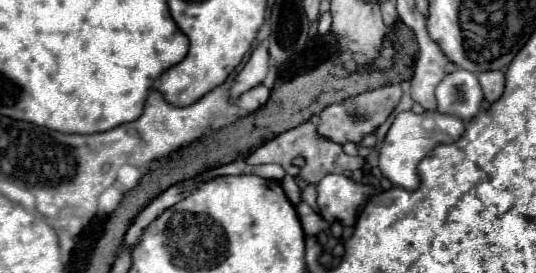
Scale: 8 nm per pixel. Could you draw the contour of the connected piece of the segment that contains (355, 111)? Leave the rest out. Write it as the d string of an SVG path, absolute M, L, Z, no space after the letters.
M381 86L381 88L371 90L371 92L347 98L341 104L327 106L319 114L319 120L321 120L319 132L325 138L329 138L329 140L333 140L337 144L347 144L347 142L359 144L363 136L375 132L389 118L389 114L395 110L395 106L399 104L399 100L401 100L401 88L399 86Z

